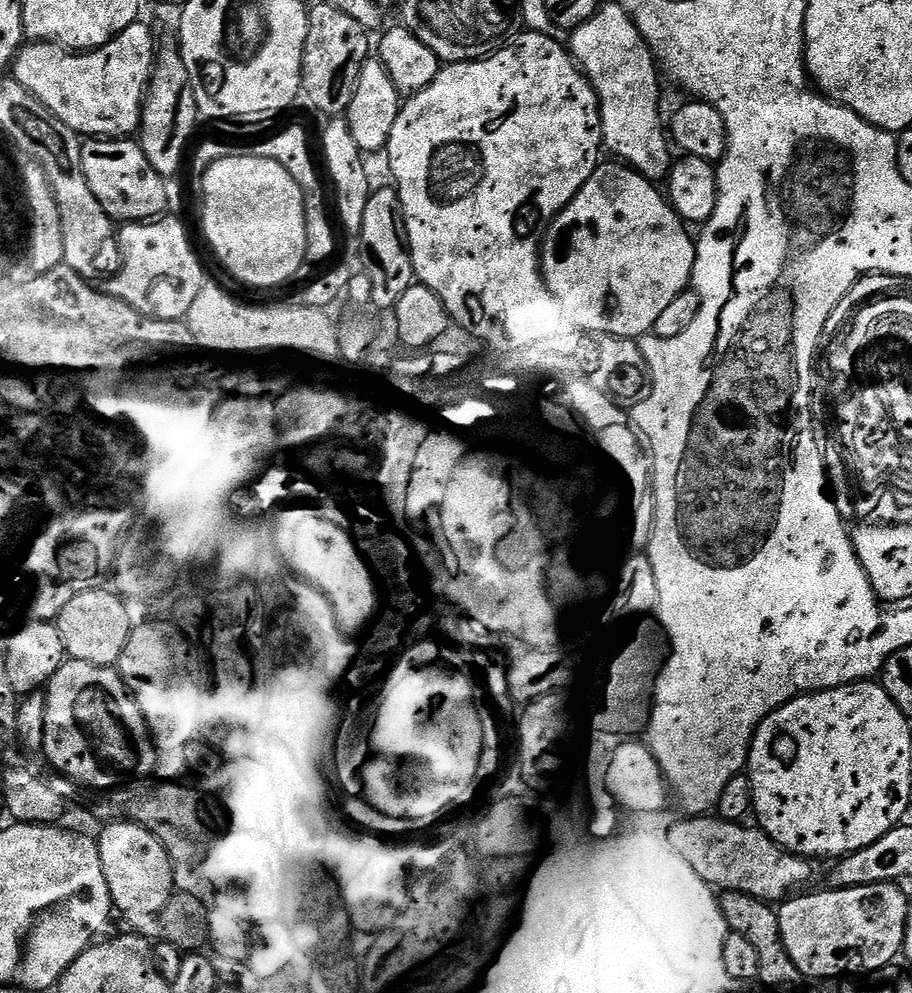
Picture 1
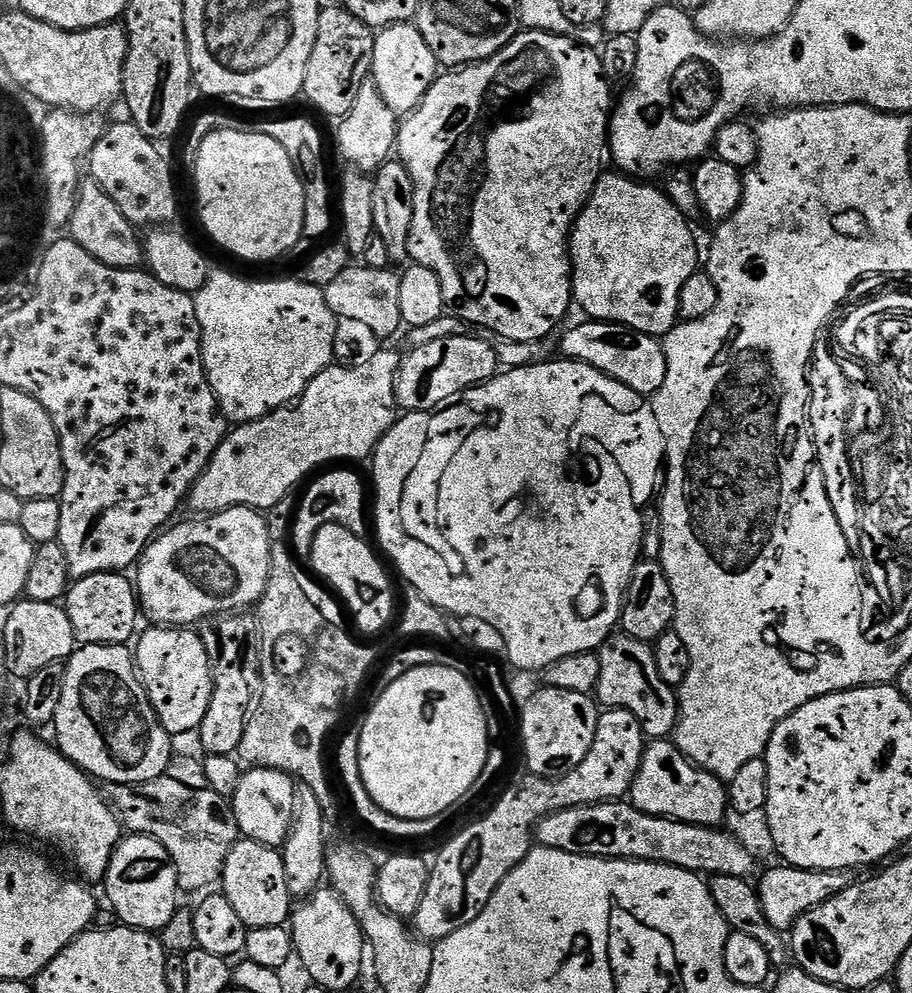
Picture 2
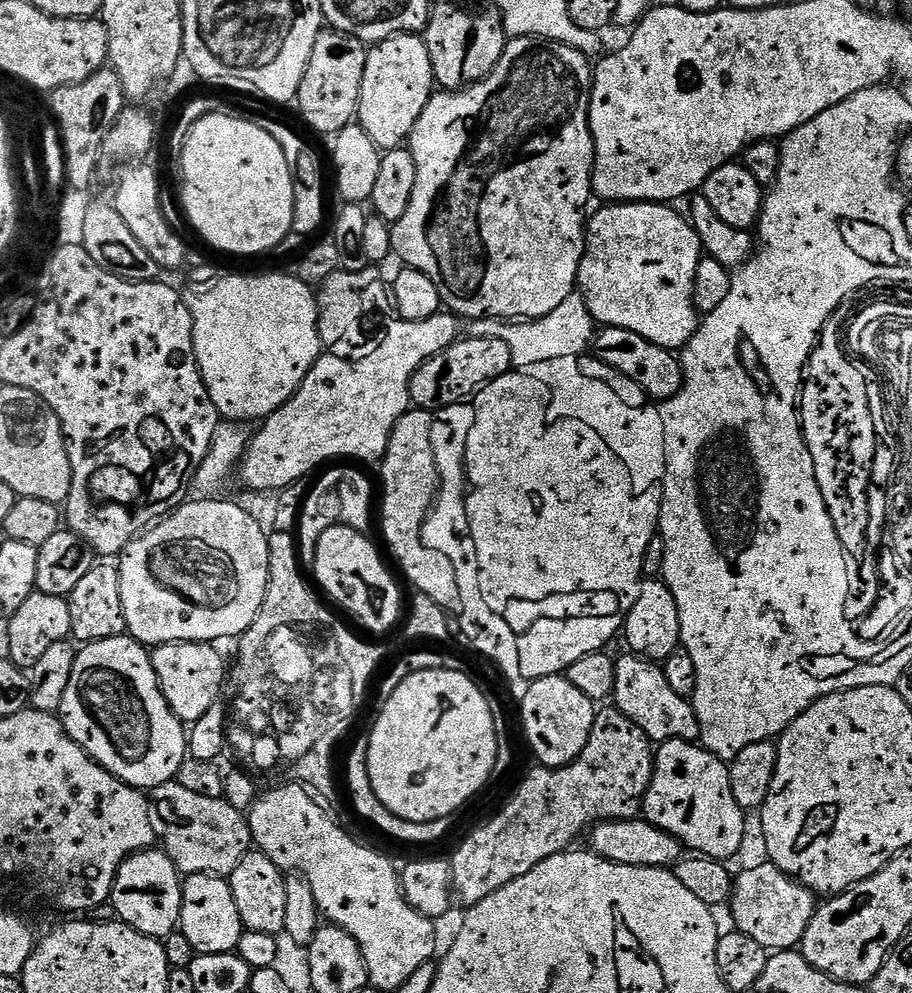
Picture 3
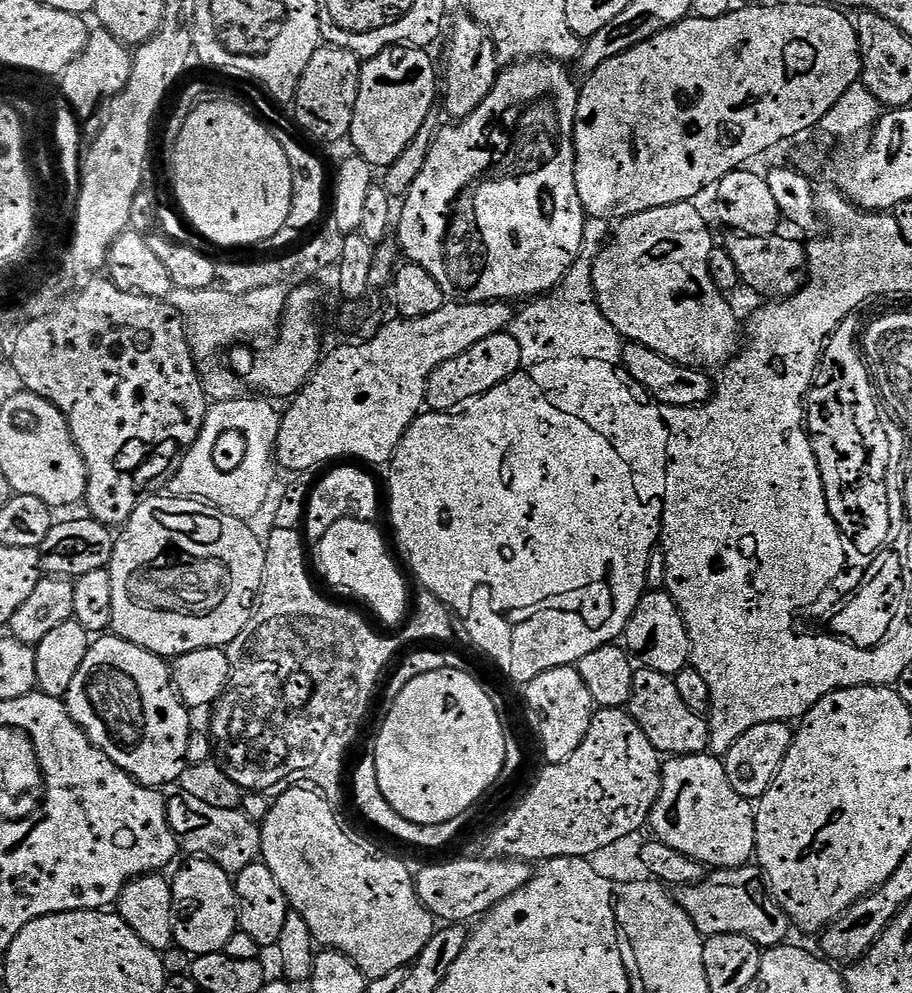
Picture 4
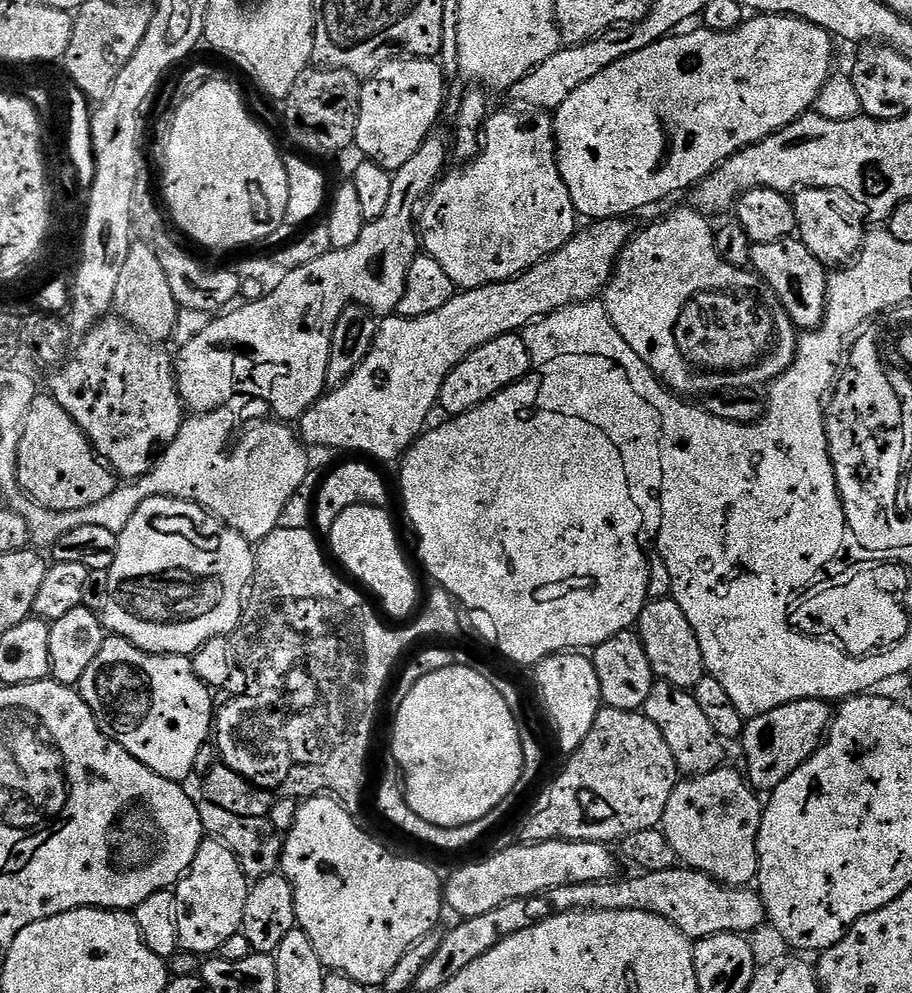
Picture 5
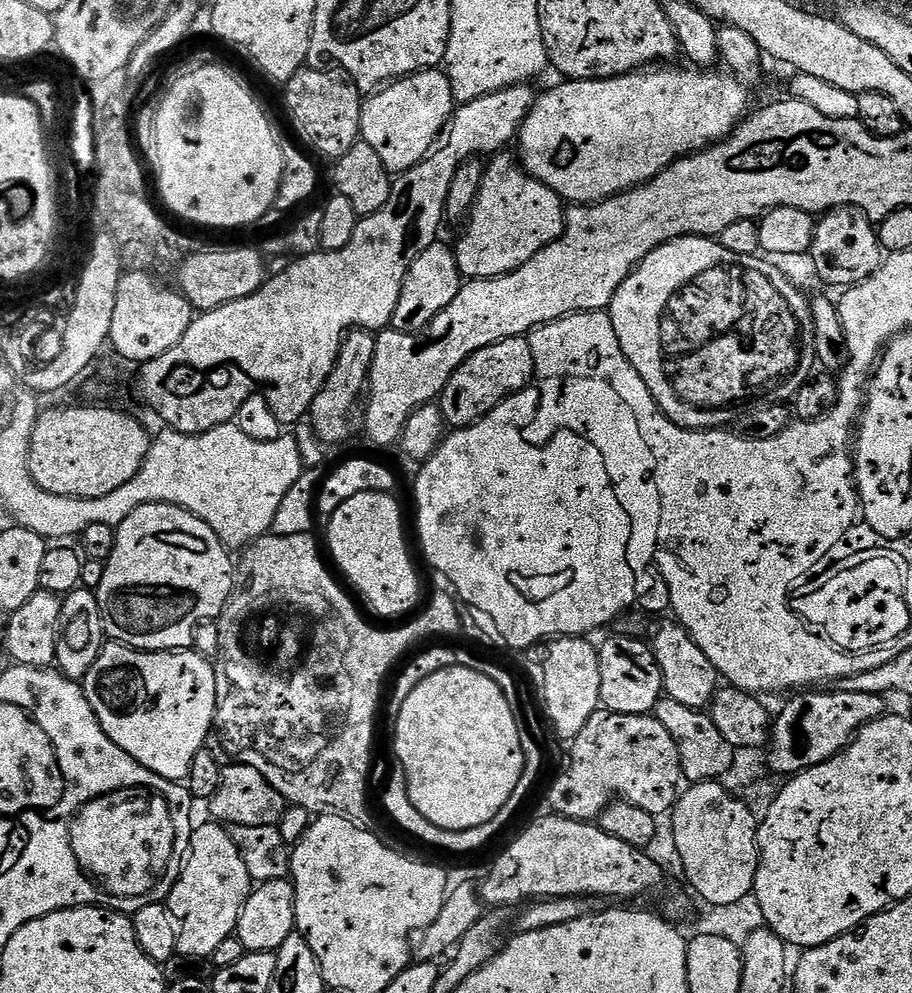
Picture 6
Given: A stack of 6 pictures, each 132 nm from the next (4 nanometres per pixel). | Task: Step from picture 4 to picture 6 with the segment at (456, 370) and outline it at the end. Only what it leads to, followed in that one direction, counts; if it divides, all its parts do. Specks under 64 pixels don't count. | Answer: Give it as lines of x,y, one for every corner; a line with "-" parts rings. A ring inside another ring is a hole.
525,337
506,338
478,350
469,360
462,362
462,366
458,366
438,397
445,425
458,429
475,424
477,420
490,414
490,410
494,410
506,397
532,384
535,371
534,358

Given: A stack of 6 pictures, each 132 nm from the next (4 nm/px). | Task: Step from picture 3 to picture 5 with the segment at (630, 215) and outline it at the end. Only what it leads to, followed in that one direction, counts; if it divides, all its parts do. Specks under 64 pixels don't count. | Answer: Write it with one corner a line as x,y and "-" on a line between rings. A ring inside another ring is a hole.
685,206
654,221
649,228
639,229
620,253
612,279
602,293
610,322
626,338
626,346
646,362
665,388
684,398
704,398
725,388
756,390
759,384
771,385
796,357
798,329
778,302
778,294
755,272
722,262
708,220
707,215

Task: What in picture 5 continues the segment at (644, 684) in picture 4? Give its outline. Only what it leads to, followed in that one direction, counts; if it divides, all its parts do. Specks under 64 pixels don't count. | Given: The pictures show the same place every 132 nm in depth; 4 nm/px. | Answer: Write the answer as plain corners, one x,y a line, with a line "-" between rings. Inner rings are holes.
663,682
653,683
650,698
646,698
642,709
646,718
662,730
662,738
666,738
666,746
670,746
670,754
674,754
677,769
685,777
705,776
725,763
725,741
710,726
706,714
698,707
695,695
689,689
679,688

